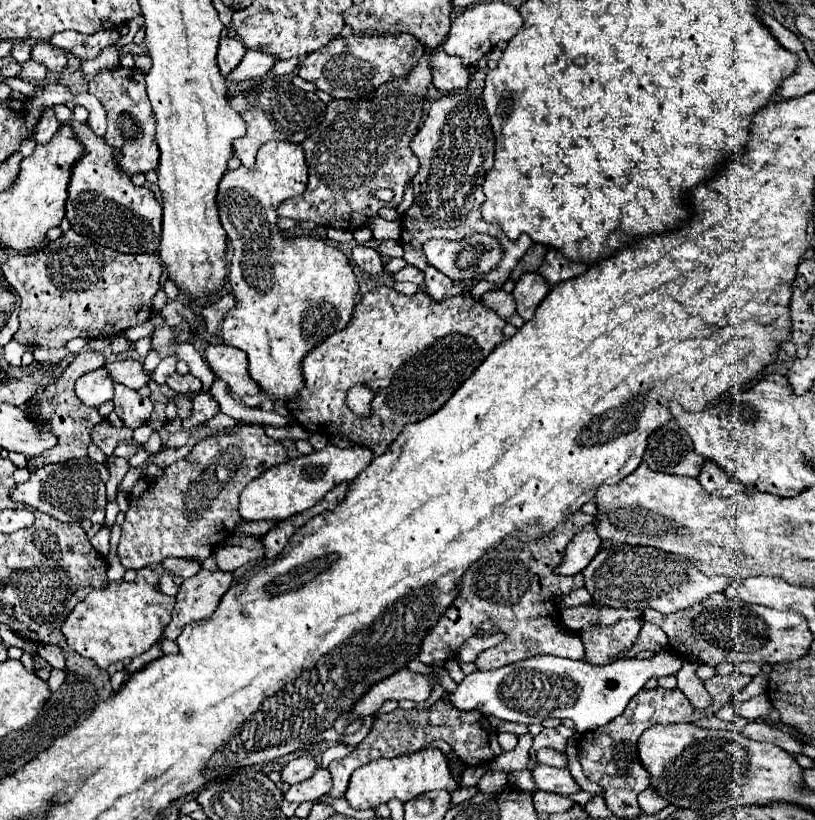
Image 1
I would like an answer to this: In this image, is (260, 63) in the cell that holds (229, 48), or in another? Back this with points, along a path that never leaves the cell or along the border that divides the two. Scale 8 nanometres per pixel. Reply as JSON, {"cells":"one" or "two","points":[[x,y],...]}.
{"cells":"two","points":[[226,77],[240,64],[247,49]]}

